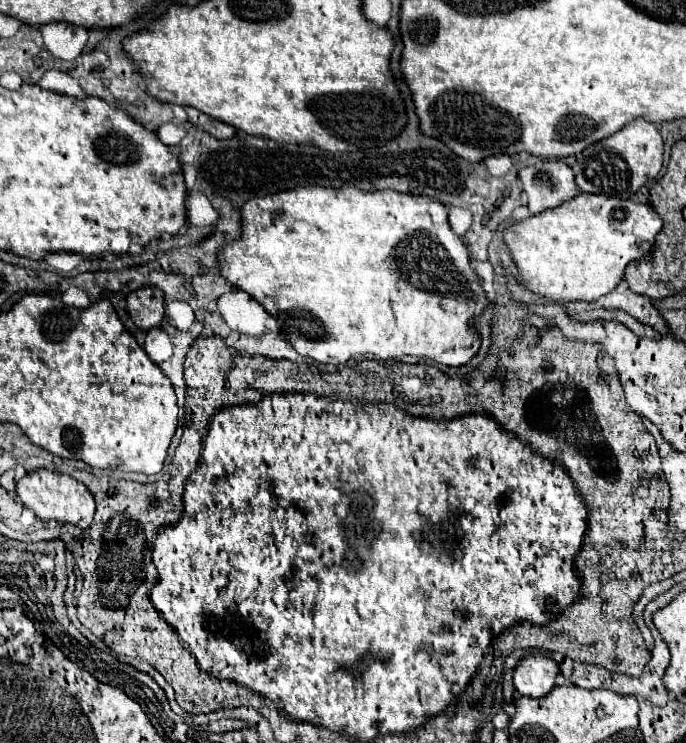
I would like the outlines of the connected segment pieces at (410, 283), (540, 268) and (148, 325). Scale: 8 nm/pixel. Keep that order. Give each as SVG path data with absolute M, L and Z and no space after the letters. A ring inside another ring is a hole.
M299 186L293 190L283 190L267 196L255 196L247 200L241 208L243 214L243 234L239 240L225 244L223 252L219 254L219 266L223 278L227 278L235 288L247 292L255 298L263 308L279 322L281 332L291 340L293 348L323 364L343 364L355 354L375 354L379 358L395 358L403 354L431 358L435 362L447 366L465 366L481 346L479 332L471 326L475 316L481 316L489 306L483 286L479 284L477 274L471 268L469 250L461 236L457 236L449 226L447 208L435 198L423 198L413 194L403 194L395 190L377 190L377 192L363 192L355 186L345 188L323 188L323 186ZM313 316L321 320L323 326L313 326Z
M579 194L575 196L575 200L569 200L559 208L551 208L533 218L513 224L505 230L503 236L519 268L523 286L545 298L565 304L573 300L591 302L615 290L617 284L623 280L629 262L639 262L645 254L651 252L661 228L663 220L649 204L603 194Z
M141 288L127 296L127 312L137 328L151 330L165 316L165 296L159 288Z

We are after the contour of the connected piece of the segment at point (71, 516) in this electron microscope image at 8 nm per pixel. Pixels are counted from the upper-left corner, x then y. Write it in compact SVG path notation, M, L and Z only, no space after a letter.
M37 468L37 470L29 472L27 476L23 476L17 482L17 496L21 498L25 508L33 510L37 514L37 518L41 518L45 522L57 520L57 522L75 524L79 528L89 528L93 514L95 514L95 500L89 494L85 484L75 480L73 476L51 472L47 468Z

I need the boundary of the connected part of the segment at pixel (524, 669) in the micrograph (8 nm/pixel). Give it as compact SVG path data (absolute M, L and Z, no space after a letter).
M525 654L513 672L513 686L519 694L529 698L545 696L553 686L559 674L555 660L543 654Z

